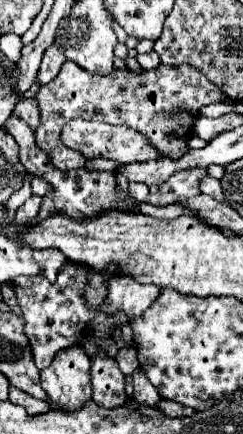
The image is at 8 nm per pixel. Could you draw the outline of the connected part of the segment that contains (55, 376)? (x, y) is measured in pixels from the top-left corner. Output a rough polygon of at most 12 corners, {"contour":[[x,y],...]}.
{"contour":[[61,350],[41,388],[61,410],[91,400],[89,356]]}

